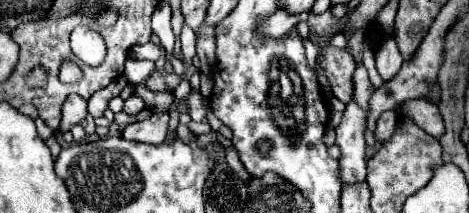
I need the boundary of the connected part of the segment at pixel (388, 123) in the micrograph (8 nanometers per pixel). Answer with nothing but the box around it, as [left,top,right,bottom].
[374,111,398,141]

